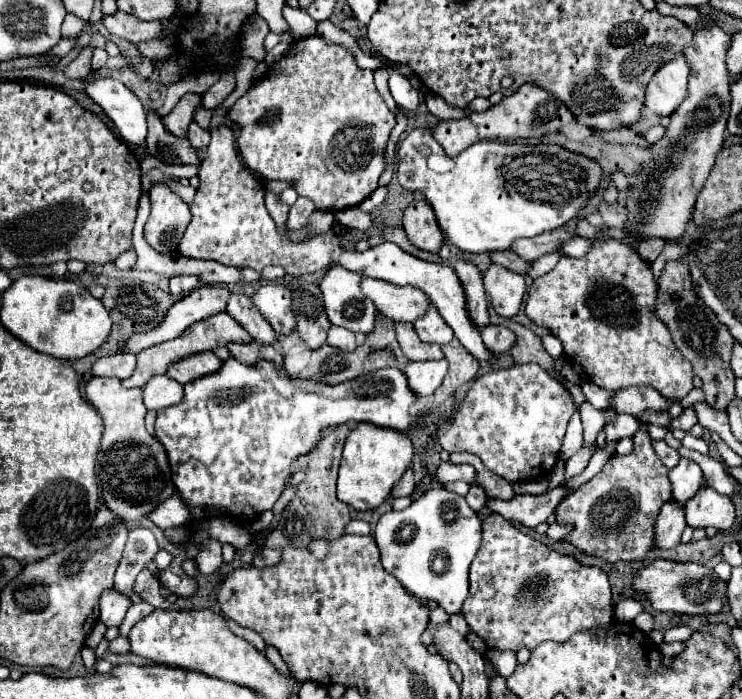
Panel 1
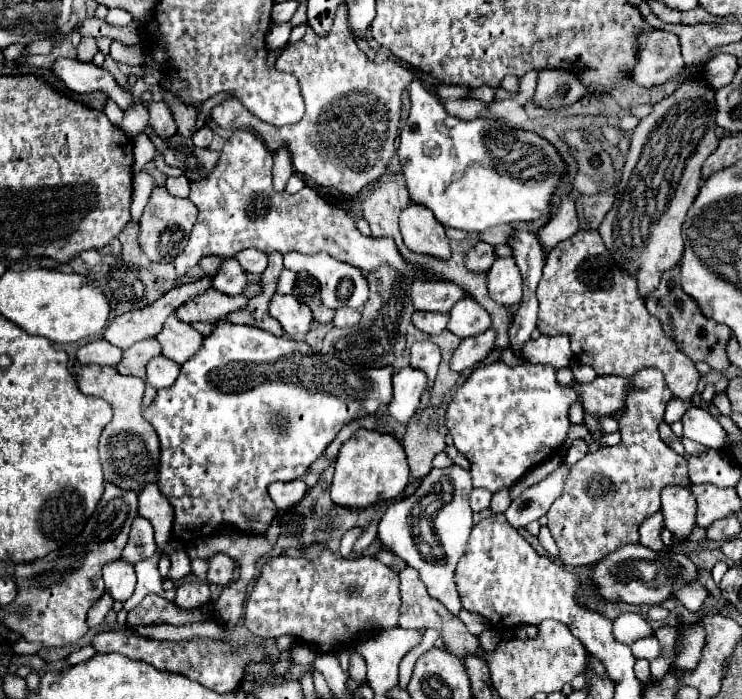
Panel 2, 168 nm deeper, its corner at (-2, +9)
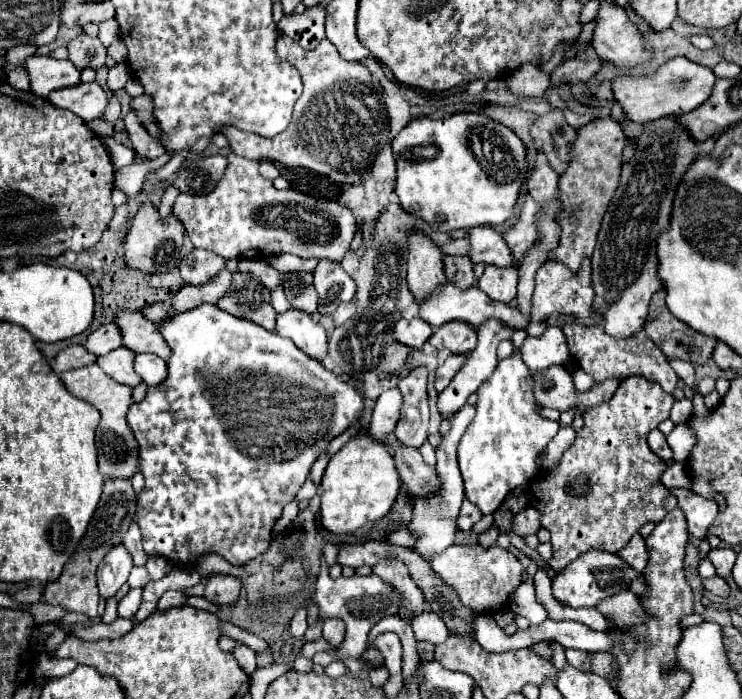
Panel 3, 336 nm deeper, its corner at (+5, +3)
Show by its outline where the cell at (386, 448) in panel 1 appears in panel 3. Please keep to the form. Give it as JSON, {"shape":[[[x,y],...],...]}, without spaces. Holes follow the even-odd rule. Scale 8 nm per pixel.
{"shape":[[[370,436],[350,438],[328,462],[322,478],[322,526],[334,534],[352,534],[366,522],[384,518],[400,490],[400,478],[392,454]]]}

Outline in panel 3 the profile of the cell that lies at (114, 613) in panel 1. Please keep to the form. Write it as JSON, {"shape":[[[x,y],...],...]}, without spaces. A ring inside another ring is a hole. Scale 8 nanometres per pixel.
{"shape":[[[122,544],[112,548],[112,552],[108,552],[108,556],[100,562],[100,568],[96,572],[100,596],[104,600],[116,596],[116,592],[126,584],[130,570],[132,570],[132,558],[122,548]]]}

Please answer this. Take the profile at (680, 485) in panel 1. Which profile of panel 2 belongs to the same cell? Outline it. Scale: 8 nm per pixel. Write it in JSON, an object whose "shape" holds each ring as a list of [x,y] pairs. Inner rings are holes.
{"shape":[[[669,486],[661,492],[661,502],[663,502],[661,514],[665,520],[665,528],[673,532],[675,544],[683,544],[695,526],[697,504],[691,490],[681,486]]]}

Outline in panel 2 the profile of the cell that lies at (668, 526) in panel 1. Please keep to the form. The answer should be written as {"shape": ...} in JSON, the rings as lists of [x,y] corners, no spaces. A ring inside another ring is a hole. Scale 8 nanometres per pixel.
{"shape":[[[653,514],[651,518],[647,518],[641,528],[639,528],[639,544],[651,548],[653,552],[665,552],[667,546],[661,540],[661,528],[663,528],[663,516],[661,514]]]}

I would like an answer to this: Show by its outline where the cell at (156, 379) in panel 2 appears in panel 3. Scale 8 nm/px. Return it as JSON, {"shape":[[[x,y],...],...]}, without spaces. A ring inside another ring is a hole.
{"shape":[[[136,354],[134,370],[148,386],[160,386],[168,376],[166,362],[156,354]]]}

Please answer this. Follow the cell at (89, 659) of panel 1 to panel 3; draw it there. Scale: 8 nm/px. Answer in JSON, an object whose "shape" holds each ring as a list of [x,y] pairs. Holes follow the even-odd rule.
{"shape":[[[115,597],[106,600],[106,607],[103,616],[101,617],[102,622],[109,624],[113,622],[117,617],[118,601]]]}

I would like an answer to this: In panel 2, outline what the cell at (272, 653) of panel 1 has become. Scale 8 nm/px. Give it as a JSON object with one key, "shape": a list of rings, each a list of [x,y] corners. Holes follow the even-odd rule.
{"shape":[[[295,645],[291,649],[291,661],[294,664],[312,665],[315,658],[316,651],[309,645]]]}

